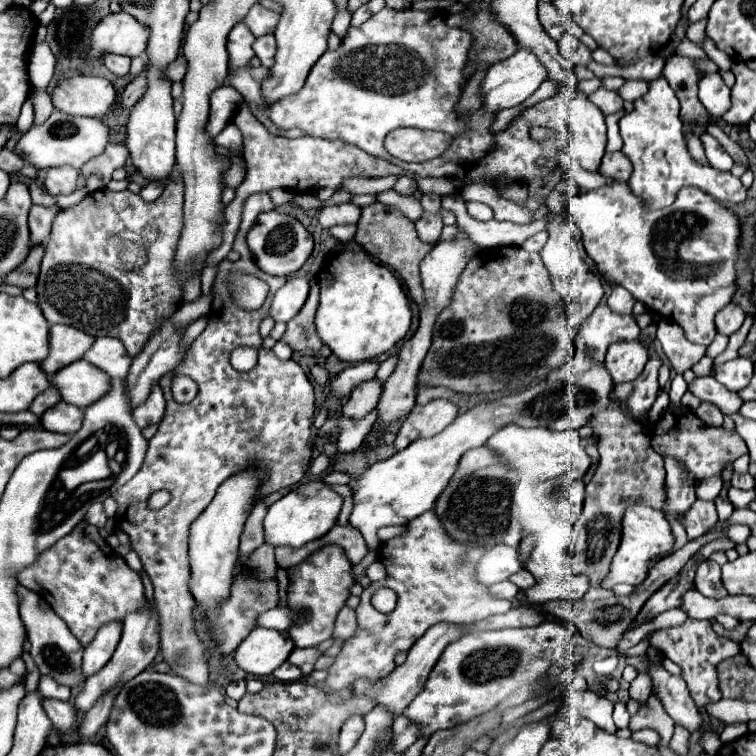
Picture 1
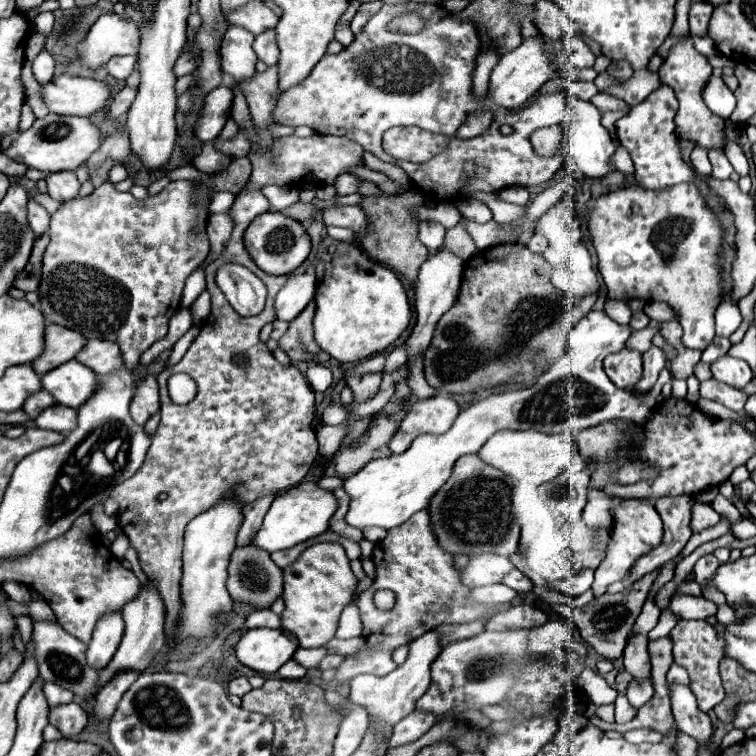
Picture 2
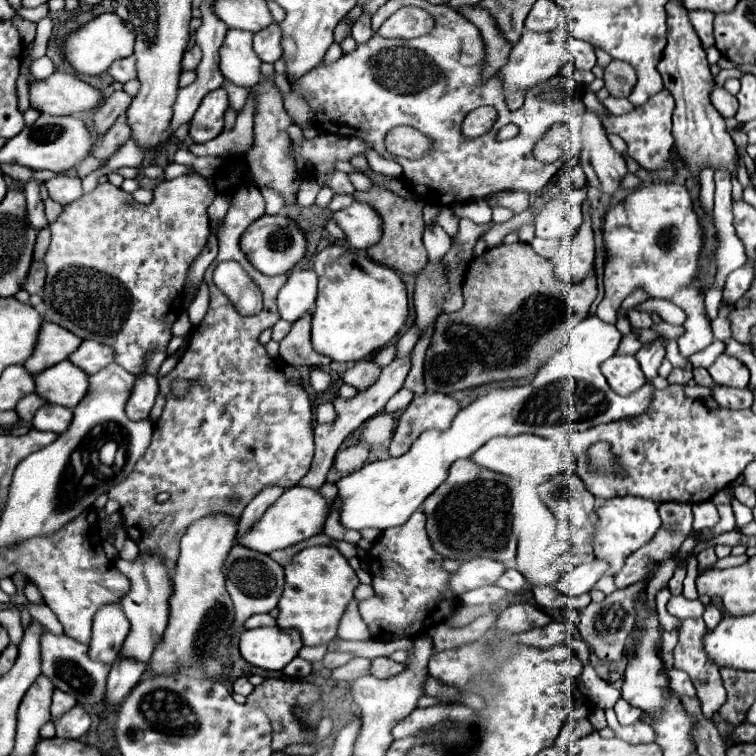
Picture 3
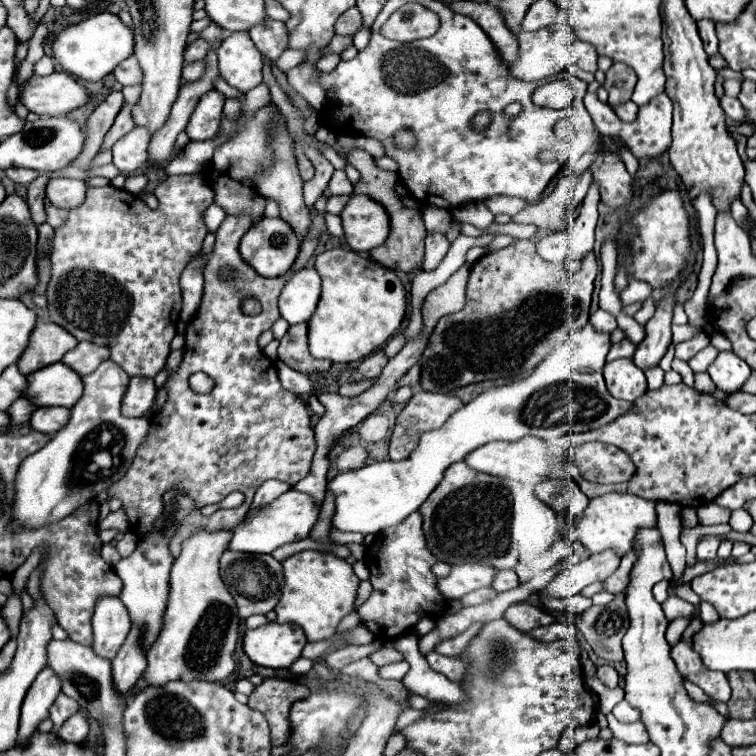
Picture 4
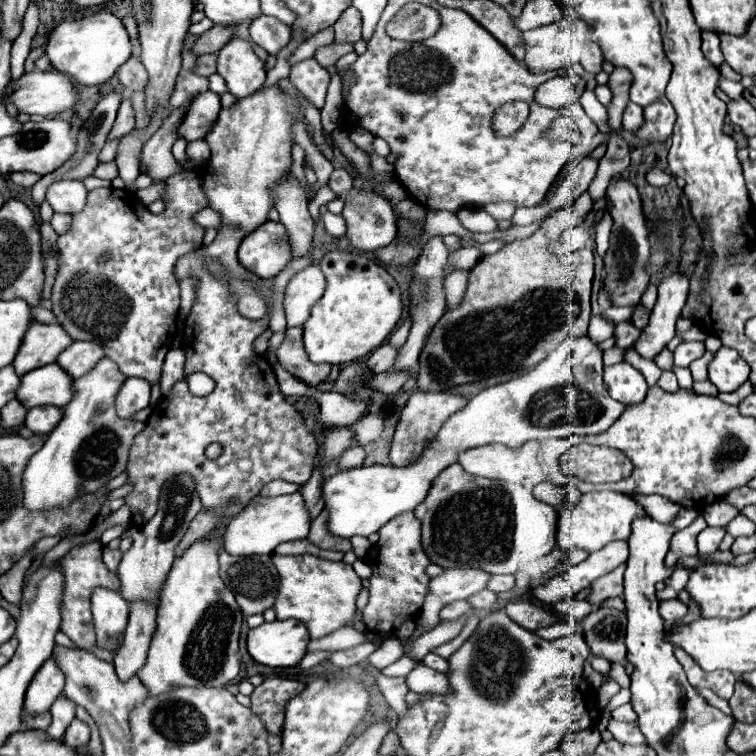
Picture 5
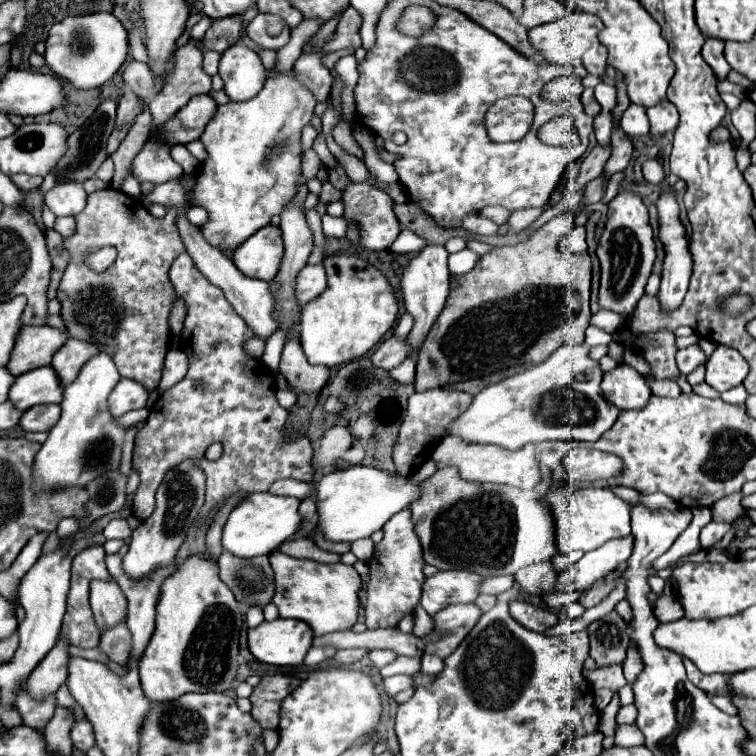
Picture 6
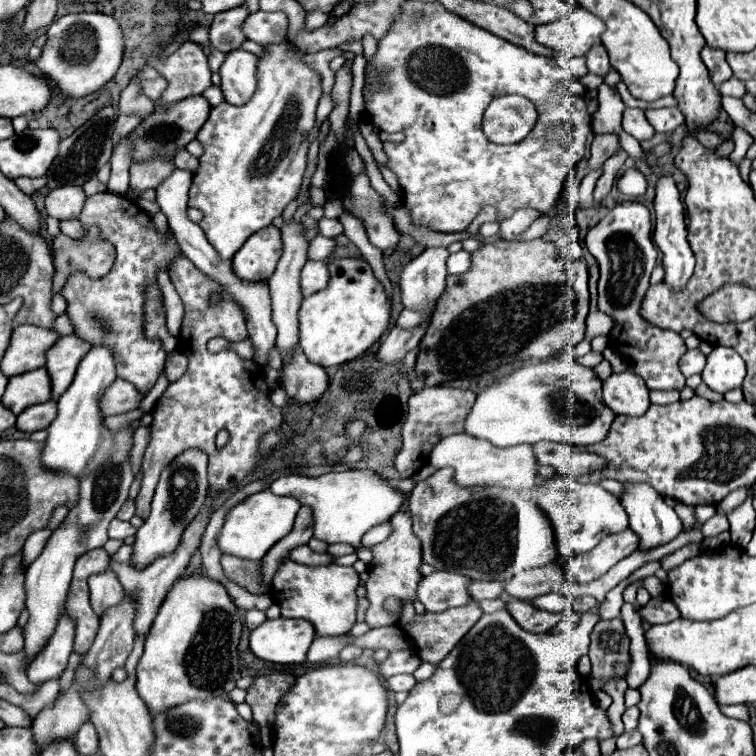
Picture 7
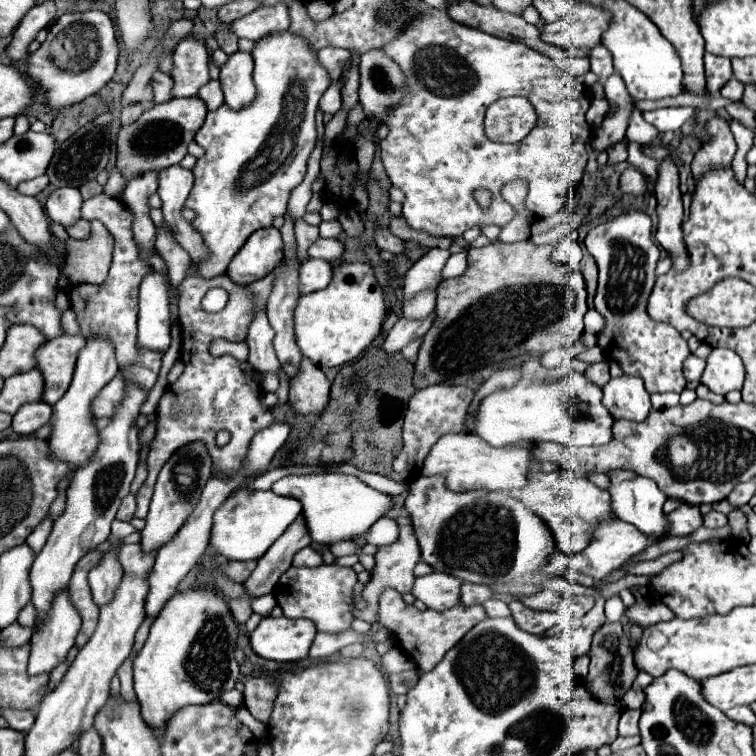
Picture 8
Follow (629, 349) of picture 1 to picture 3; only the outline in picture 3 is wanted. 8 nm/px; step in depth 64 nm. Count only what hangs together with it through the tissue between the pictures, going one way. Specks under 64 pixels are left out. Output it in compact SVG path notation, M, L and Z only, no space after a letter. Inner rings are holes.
M612 356L612 358L604 360L602 374L606 376L606 380L614 388L614 392L620 392L622 396L638 390L646 382L644 374L640 370L640 364L634 356Z

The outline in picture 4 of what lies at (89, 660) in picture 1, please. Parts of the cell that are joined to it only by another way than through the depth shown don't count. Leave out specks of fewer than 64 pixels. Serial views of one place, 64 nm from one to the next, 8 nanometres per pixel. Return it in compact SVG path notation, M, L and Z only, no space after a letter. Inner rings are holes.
M100 598L92 616L94 654L106 660L114 660L130 632L130 626L132 622L128 620L128 612L124 612L124 604L120 604L120 598Z

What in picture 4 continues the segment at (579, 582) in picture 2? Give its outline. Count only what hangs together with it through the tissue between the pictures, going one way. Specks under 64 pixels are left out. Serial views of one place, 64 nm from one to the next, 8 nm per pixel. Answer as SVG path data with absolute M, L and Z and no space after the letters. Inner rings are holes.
M612 552L594 554L588 560L560 572L544 588L544 592L554 598L568 598L568 596L580 594L582 588L586 588L588 584L608 578L618 568L618 564L620 564L620 560L616 560L616 556L612 556Z

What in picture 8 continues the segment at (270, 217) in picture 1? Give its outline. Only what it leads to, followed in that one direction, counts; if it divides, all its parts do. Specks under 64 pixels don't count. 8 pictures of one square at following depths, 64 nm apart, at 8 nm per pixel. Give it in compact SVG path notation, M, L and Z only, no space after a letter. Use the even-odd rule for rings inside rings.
M274 226L254 232L244 248L232 258L232 264L226 270L226 276L240 284L248 286L264 276L268 276L284 260L284 244L280 230Z

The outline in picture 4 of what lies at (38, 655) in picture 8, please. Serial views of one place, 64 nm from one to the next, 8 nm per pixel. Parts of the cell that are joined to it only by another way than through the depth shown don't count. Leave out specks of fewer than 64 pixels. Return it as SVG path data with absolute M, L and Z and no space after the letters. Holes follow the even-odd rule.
M44 668L36 680L32 682L30 690L26 692L26 698L22 702L20 712L20 730L18 730L18 744L24 748L30 740L30 736L36 732L38 724L48 718L48 708L60 694L60 680Z

